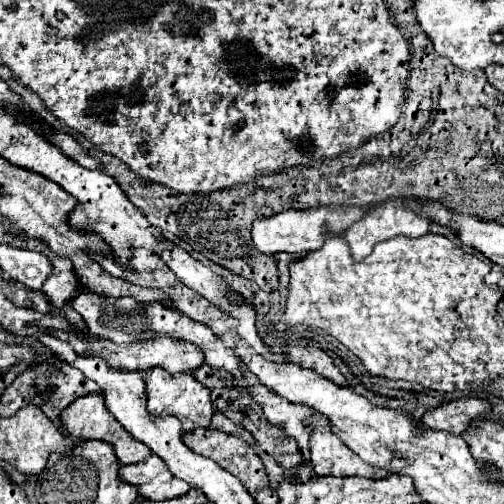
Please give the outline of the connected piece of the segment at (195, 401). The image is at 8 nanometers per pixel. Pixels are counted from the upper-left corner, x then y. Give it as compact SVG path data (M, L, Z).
M152 368L146 372L146 398L148 398L148 410L152 414L172 414L182 422L184 430L194 430L198 426L210 426L214 408L210 400L210 390L202 386L192 374L178 374L170 376L168 372L162 372L162 368Z

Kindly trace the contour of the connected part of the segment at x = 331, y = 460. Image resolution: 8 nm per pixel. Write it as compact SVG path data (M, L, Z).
M314 412L312 416L308 416L308 426L312 428L310 432L310 466L318 476L364 476L364 478L382 478L386 476L386 470L374 468L370 464L366 464L358 454L350 452L350 448L332 432L330 424L326 422L326 418L318 412Z

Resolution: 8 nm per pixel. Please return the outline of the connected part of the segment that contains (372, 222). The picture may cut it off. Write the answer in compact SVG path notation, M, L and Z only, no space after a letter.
M392 198L392 200L386 200L382 202L378 208L374 208L372 212L368 212L360 222L352 224L346 234L344 234L344 240L348 242L350 246L350 254L354 258L354 262L360 262L364 260L366 256L372 254L374 246L378 242L384 242L384 240L390 240L394 236L408 236L408 238L418 238L418 236L424 236L428 234L428 226L430 226L430 220L422 220L420 216L414 216L414 212L410 212L410 208L406 208L406 198Z

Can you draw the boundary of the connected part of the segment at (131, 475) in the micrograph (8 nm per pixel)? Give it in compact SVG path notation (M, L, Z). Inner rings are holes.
M154 454L142 462L120 466L118 474L126 484L138 486L138 494L148 500L170 500L190 490L190 484L174 478L166 464L162 464L162 458Z

